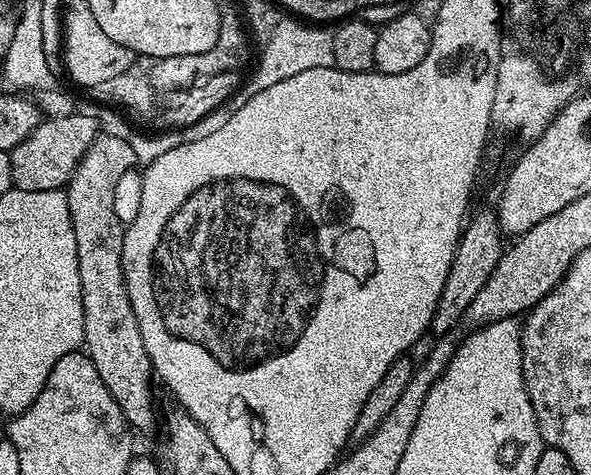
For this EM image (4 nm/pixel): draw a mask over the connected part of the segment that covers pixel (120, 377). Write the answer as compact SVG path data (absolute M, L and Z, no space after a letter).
M100 133L99 137L93 140L93 144L89 148L89 152L85 152L85 156L77 164L77 168L73 172L70 182L65 187L67 195L67 203L69 204L69 216L73 224L73 236L77 236L77 268L81 272L81 288L83 289L83 346L85 353L93 360L93 364L97 368L97 373L101 375L101 380L105 380L105 388L109 388L109 392L113 396L113 400L117 400L117 404L123 413L123 419L127 421L128 427L139 430L151 430L155 426L155 390L151 387L153 383L153 371L151 361L149 360L149 352L145 352L145 344L141 340L141 328L137 328L137 316L133 316L133 304L129 304L129 296L127 295L127 285L125 284L125 272L123 271L123 231L124 223L119 223L119 214L115 211L115 189L119 186L119 181L126 176L134 167L137 161L133 148L127 143L126 137L115 134Z

